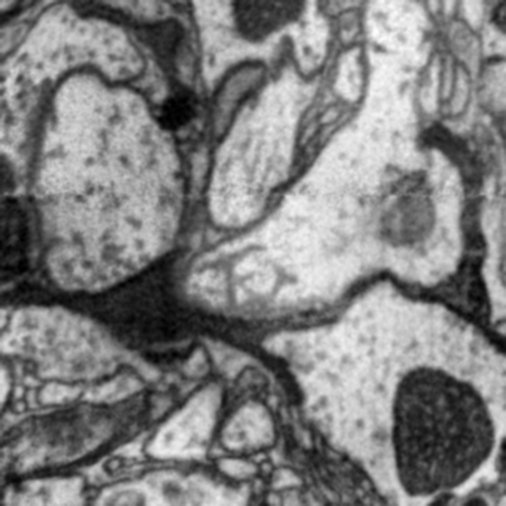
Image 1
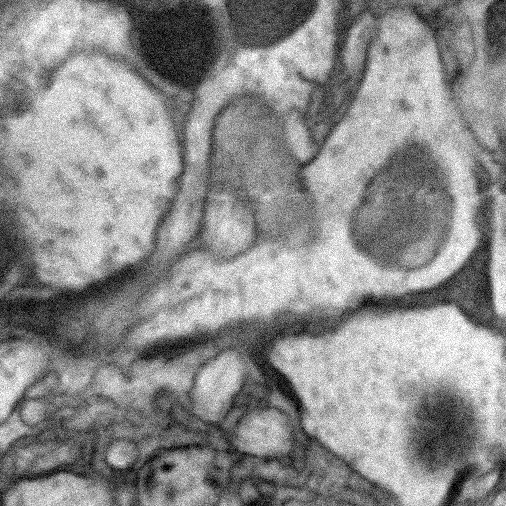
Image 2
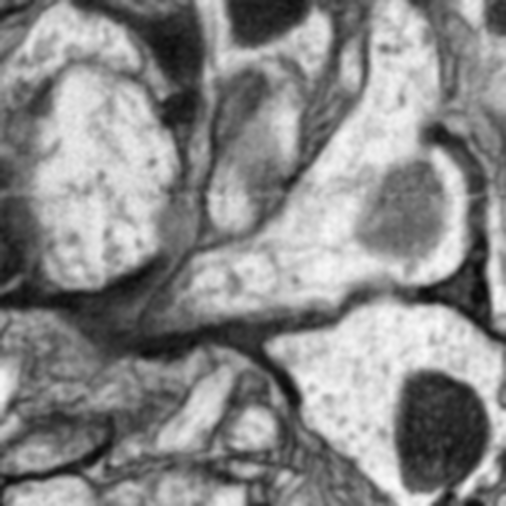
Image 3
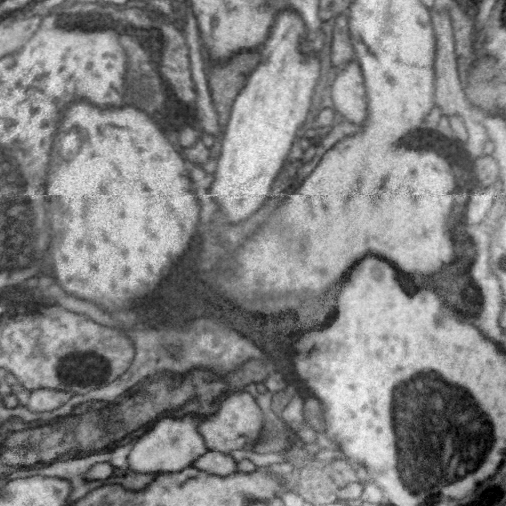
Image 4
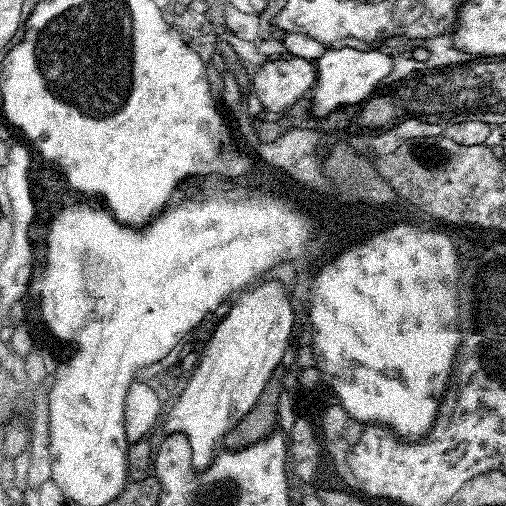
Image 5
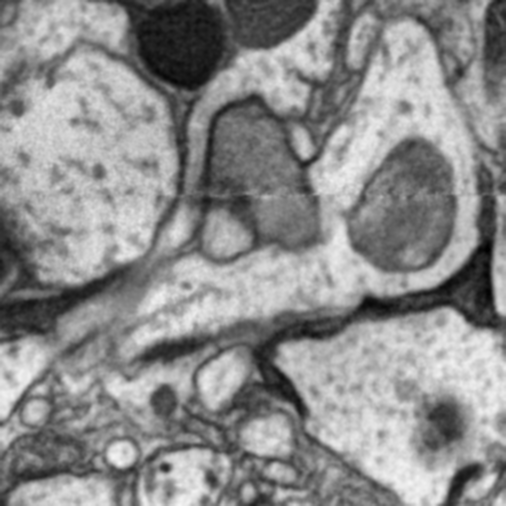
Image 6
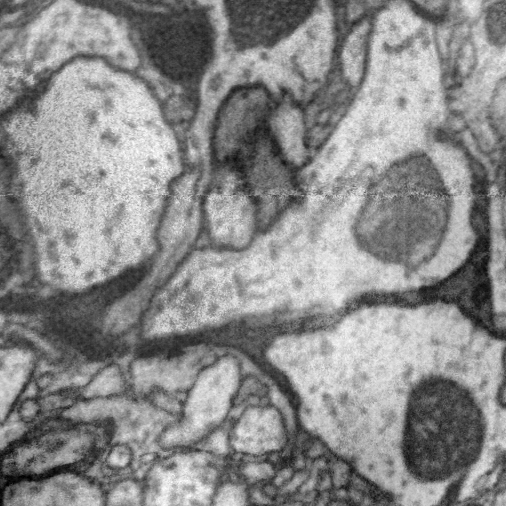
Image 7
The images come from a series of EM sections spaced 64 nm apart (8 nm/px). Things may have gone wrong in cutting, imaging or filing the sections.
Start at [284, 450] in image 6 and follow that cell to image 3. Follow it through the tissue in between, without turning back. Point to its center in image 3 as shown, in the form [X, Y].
[258, 429]

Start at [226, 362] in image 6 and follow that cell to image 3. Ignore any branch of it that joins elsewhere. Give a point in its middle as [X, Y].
[188, 432]

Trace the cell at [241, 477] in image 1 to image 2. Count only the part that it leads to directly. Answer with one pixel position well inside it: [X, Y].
[272, 471]

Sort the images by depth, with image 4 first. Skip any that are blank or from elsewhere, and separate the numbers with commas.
4, 5, 1, 3, 7, 2, 6

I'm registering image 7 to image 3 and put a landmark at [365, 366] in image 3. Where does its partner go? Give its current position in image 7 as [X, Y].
[365, 366]

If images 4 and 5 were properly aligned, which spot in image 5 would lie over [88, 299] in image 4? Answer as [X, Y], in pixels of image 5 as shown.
[422, 225]

